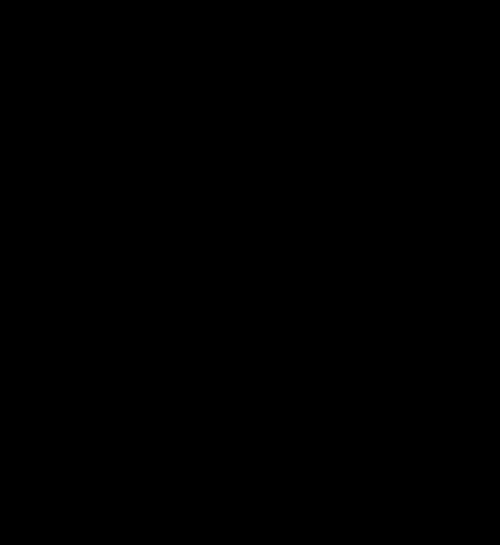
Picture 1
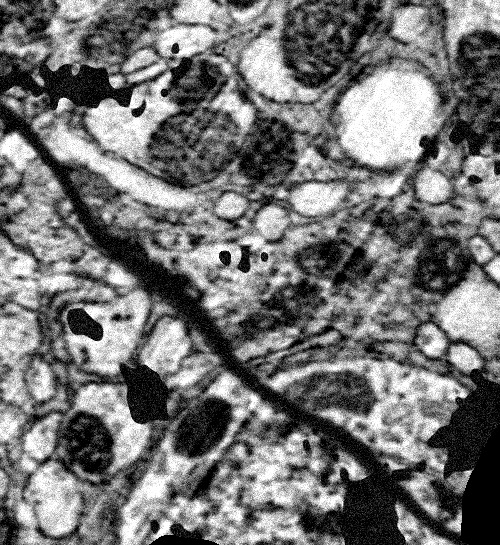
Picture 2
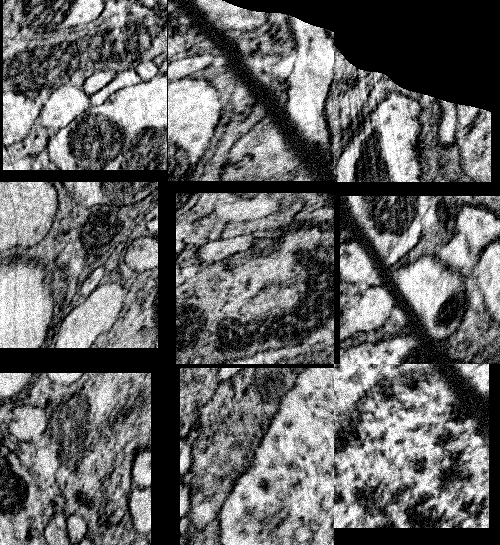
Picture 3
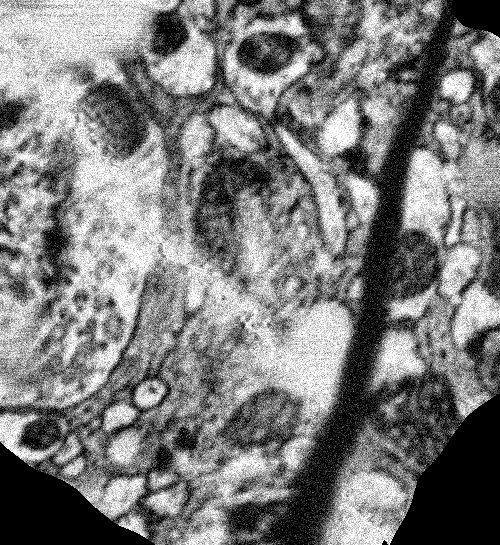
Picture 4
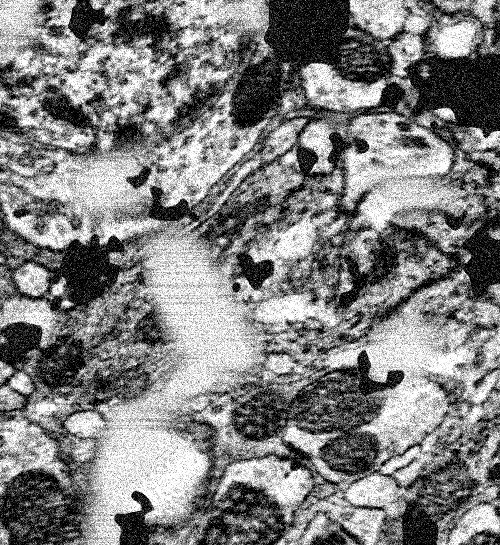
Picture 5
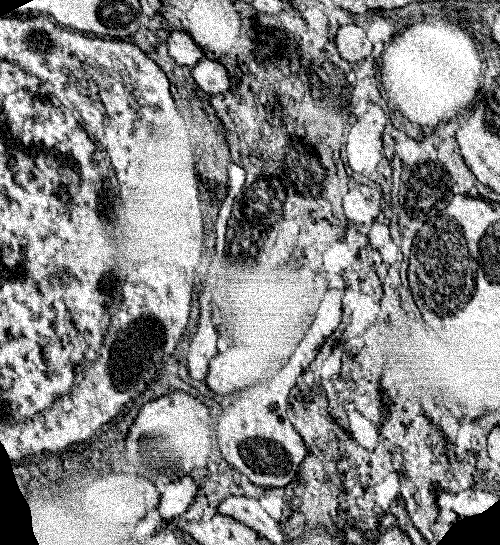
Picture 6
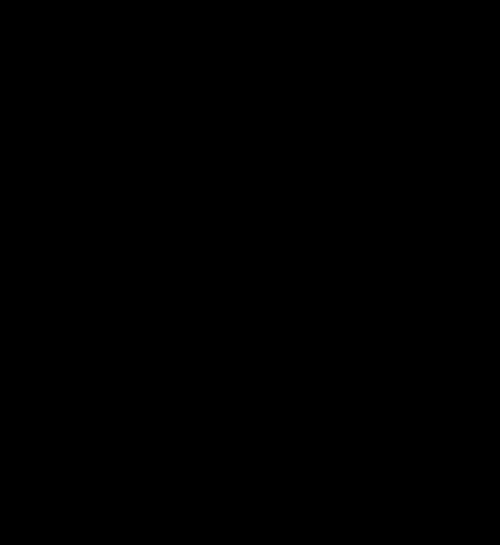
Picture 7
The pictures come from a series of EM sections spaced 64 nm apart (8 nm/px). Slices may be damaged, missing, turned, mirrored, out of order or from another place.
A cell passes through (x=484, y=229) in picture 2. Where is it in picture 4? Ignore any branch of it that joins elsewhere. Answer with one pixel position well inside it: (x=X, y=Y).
(x=168, y=502)

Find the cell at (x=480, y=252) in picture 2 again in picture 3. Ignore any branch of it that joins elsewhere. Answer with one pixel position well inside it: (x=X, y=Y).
(x=76, y=531)

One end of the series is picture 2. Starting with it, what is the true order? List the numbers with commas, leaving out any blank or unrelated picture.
2, 5, 6, 4, 3

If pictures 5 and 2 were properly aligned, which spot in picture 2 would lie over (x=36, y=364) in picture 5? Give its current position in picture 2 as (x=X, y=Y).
(x=463, y=271)

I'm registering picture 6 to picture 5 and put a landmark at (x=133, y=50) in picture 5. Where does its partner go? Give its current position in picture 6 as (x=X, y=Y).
(x=35, y=240)

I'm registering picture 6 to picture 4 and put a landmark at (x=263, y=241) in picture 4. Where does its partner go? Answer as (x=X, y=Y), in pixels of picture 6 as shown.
(x=287, y=257)

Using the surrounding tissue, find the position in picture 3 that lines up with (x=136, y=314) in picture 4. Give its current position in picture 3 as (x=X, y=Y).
(x=263, y=435)

